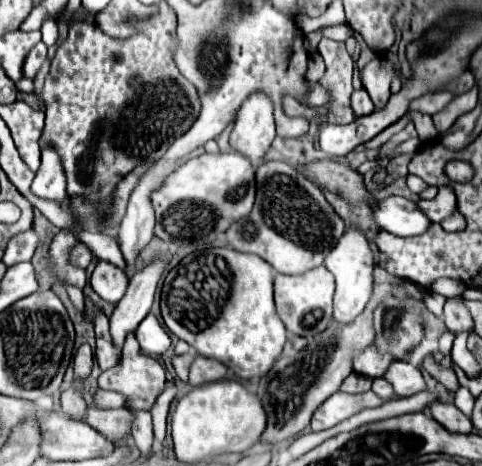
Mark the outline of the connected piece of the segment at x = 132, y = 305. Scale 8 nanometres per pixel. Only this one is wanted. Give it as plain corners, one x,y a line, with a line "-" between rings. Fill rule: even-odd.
171,254
153,258
151,264
147,264
141,272
137,272
129,280
127,294
115,306
115,312
109,318
111,320
111,336
119,348
123,346
127,332
135,330
139,326
139,322
149,314
157,282
159,282
165,266
169,264
169,258
171,258

